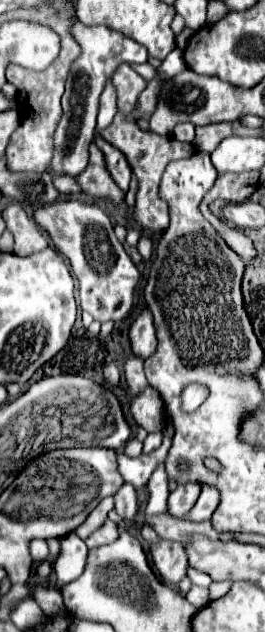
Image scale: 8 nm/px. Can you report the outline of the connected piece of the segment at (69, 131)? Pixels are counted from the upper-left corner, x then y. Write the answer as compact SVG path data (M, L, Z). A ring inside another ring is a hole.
M76 16L70 26L70 34L82 46L82 56L78 56L66 80L66 92L62 96L62 120L54 132L54 158L50 160L48 174L56 176L78 176L88 166L88 144L94 138L98 98L102 94L104 82L114 74L122 62L146 62L146 48L106 26L84 26Z

